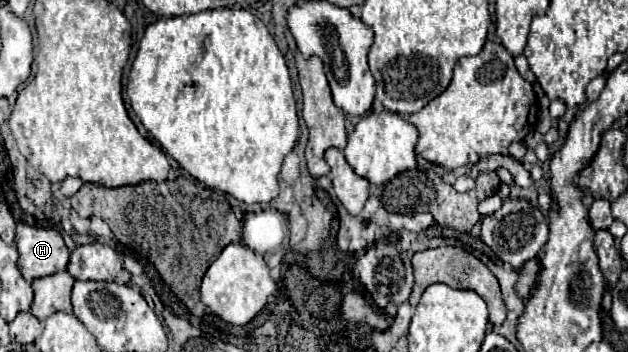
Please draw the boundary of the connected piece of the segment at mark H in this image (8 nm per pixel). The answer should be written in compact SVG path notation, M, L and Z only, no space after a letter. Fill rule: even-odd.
M18 222L16 246L20 252L18 268L28 282L66 270L70 260L70 250L54 228L32 228Z

